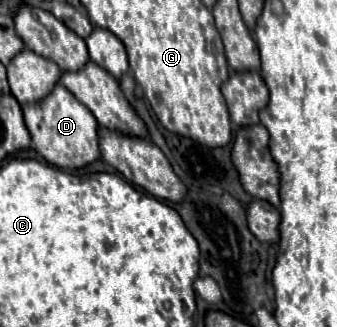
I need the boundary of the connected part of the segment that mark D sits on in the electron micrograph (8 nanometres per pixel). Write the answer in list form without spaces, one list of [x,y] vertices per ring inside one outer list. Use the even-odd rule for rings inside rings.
[[[55,85],[53,91],[45,95],[41,101],[23,105],[21,109],[25,125],[31,133],[31,145],[47,163],[61,169],[75,169],[85,167],[87,163],[99,159],[99,145],[97,145],[99,123],[91,115],[91,111],[85,105],[81,105],[75,99],[75,95],[63,85]]]

